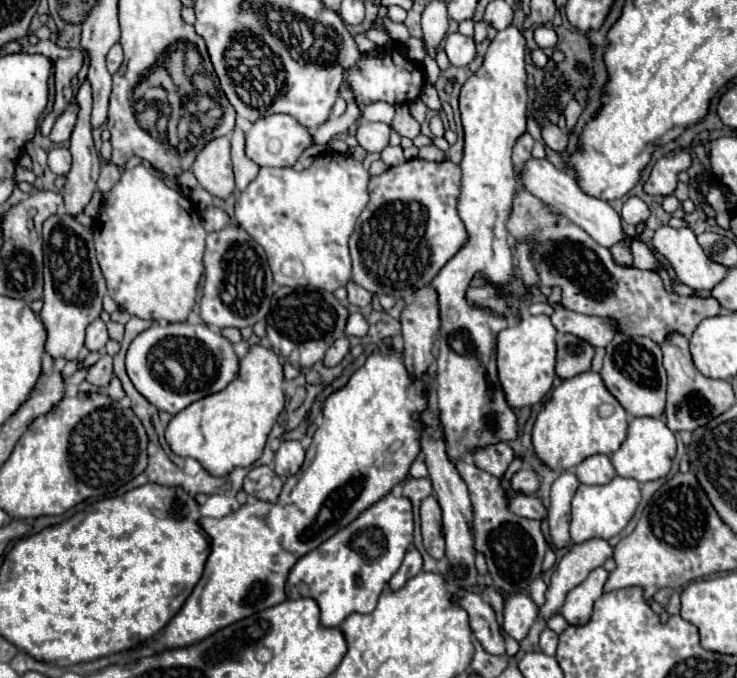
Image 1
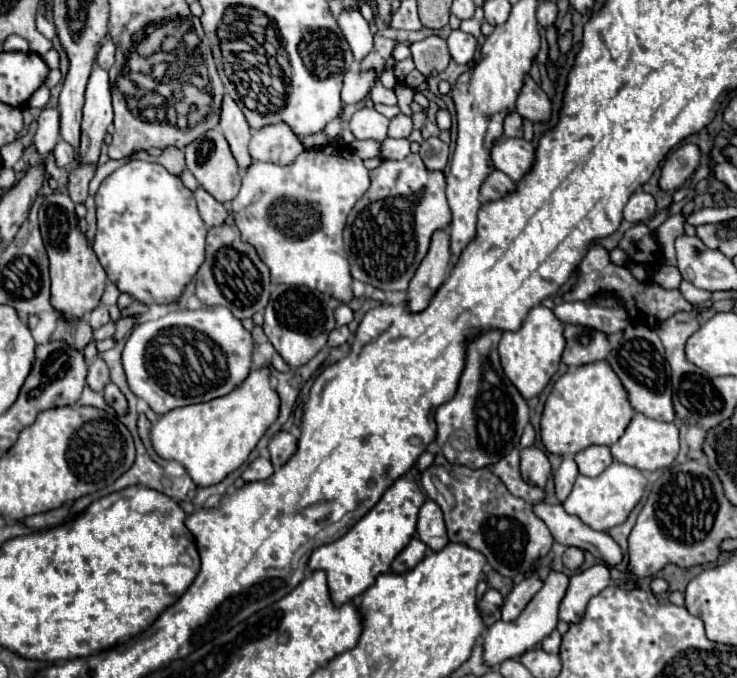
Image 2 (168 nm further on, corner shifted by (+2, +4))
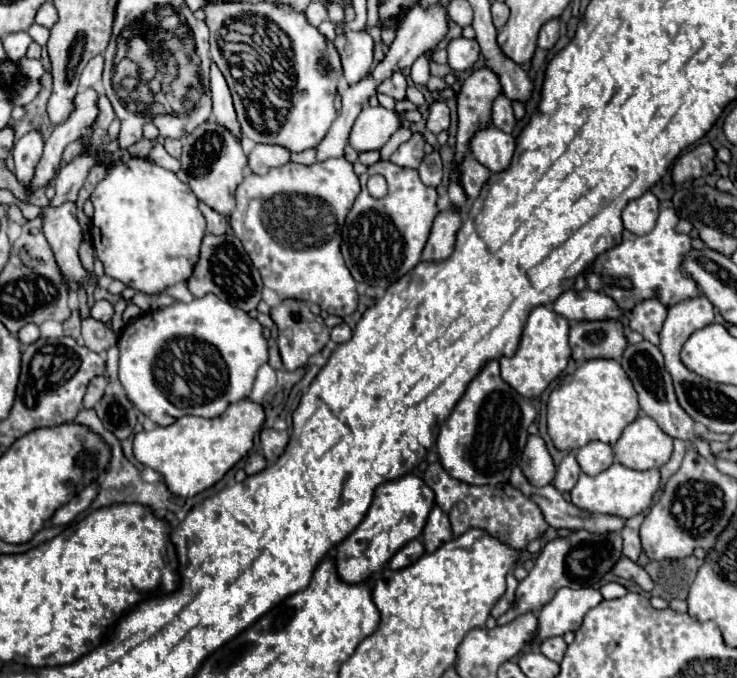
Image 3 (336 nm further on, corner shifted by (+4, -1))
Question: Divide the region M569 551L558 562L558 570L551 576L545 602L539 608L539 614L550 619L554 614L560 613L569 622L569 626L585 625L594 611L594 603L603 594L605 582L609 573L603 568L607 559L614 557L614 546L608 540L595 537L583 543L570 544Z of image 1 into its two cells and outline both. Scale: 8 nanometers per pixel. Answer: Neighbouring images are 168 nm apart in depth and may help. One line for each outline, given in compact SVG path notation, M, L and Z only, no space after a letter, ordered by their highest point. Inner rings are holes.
M595 537L583 543L570 544L569 551L558 562L558 570L551 576L545 602L539 608L539 614L550 619L560 612L568 591L581 584L591 571L614 557L614 546L608 540Z
M603 566L597 567L581 584L568 591L559 613L569 622L569 626L585 625L591 619L594 603L603 594L608 576Z

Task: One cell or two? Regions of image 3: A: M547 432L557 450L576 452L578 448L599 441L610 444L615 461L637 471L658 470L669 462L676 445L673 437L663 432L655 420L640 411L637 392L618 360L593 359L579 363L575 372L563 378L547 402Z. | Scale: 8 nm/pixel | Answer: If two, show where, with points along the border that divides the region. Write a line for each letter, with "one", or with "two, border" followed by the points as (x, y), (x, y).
A: two, border (641, 412), (620, 433), (612, 447)

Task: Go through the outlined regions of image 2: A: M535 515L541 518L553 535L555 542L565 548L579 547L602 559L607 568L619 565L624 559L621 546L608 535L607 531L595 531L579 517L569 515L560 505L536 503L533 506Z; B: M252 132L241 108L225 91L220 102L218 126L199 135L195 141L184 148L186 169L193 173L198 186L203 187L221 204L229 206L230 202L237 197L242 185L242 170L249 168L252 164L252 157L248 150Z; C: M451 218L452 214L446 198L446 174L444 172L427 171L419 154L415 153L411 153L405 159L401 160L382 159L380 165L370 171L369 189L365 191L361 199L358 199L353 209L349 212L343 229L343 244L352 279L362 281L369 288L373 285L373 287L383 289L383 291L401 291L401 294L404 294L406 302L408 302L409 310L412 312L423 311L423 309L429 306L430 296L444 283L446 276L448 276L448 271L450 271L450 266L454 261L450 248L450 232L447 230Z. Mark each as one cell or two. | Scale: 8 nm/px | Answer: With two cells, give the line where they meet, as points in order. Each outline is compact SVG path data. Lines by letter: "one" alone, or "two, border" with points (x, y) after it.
A: one
B: two, border (218, 125), (236, 163), (242, 169)
C: two, border (446, 229), (444, 227), (436, 229), (430, 236), (428, 249), (410, 278), (404, 293)

